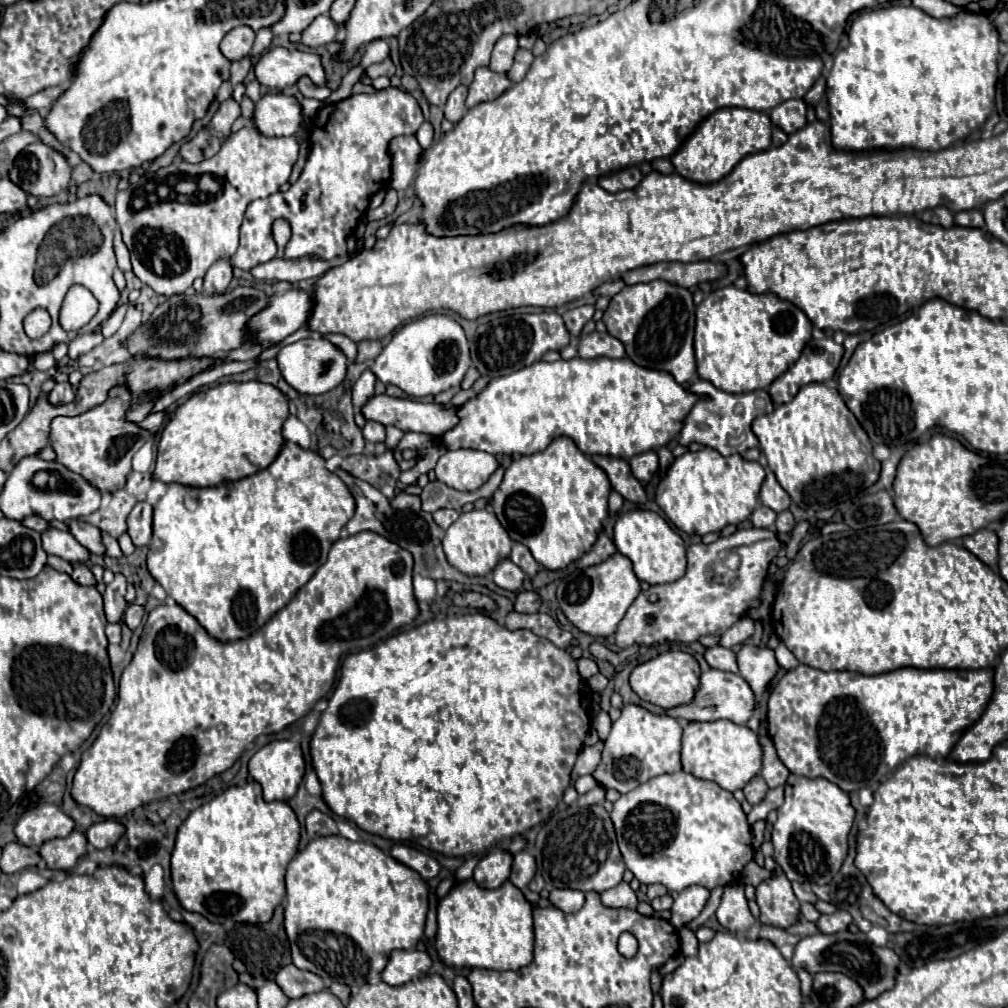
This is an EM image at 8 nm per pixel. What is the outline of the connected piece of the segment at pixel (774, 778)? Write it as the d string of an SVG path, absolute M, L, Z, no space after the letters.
M760 736L760 744L762 744L762 750L764 750L764 764L762 764L760 776L766 780L766 784L770 788L782 786L786 782L786 778L790 776L790 770L778 758L776 748L774 748L774 744L768 736Z

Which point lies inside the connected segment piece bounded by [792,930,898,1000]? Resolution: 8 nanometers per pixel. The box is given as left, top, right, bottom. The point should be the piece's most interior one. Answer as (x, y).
(873, 968)

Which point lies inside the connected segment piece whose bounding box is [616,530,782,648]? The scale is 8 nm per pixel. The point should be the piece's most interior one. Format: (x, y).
(715, 592)

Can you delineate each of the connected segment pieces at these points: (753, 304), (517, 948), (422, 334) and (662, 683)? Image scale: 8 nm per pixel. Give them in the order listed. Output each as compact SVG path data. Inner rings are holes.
M724 286L696 308L696 364L698 376L716 384L716 388L726 392L754 392L760 388L768 388L780 374L784 374L800 356L804 344L812 338L812 322L810 318L792 302L780 300L776 294L754 294L746 288Z
M474 880L456 884L446 898L438 904L438 934L436 950L440 958L456 968L488 968L488 970L518 970L532 962L534 952L534 926L532 904L524 898L510 880L496 890L484 890Z
M430 314L404 324L378 354L370 368L384 384L402 388L408 396L436 396L452 386L460 386L470 366L468 340L458 322L444 314Z
M664 652L640 666L636 666L630 674L632 690L646 702L656 704L664 710L690 704L698 686L700 686L700 664L692 654L686 652Z

